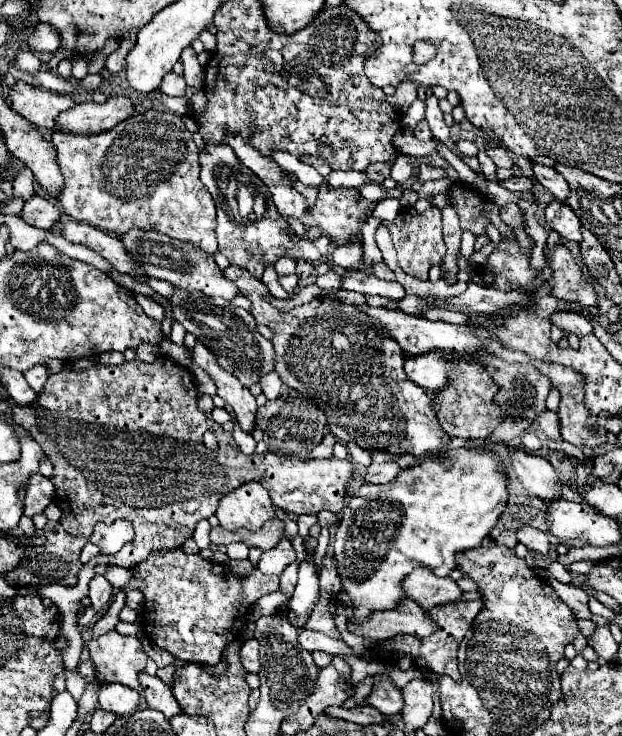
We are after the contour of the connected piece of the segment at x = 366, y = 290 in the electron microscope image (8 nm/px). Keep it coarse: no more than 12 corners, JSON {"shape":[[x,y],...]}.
{"shape":[[346,270],[342,288],[360,294],[404,298],[398,282],[362,270]]}

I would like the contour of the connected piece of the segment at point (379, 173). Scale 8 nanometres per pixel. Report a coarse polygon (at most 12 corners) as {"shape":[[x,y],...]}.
{"shape":[[386,164],[368,166],[366,174],[372,182],[384,182],[390,174]]}

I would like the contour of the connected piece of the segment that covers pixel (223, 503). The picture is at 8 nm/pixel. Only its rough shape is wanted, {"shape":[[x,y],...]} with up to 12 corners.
{"shape":[[248,482],[220,500],[226,530],[256,528],[276,512],[262,484]]}

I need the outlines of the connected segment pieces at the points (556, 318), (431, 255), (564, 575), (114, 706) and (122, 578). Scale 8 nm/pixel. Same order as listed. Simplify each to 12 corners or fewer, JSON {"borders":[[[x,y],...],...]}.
{"borders":[[[556,312],[552,324],[580,338],[594,334],[592,320],[576,312]],[[402,208],[388,226],[400,268],[428,280],[444,256],[440,210]],[[553,561],[546,569],[561,583],[572,581],[568,568]],[[102,684],[100,708],[118,716],[138,708],[138,692],[122,684]],[[108,566],[104,576],[114,588],[130,582],[130,570]]]}

